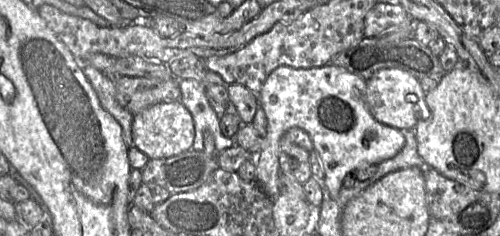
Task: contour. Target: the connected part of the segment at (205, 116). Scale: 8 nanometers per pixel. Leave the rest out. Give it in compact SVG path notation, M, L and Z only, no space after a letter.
M207 69L202 81L194 79L178 80L181 91L180 102L189 110L193 118L195 138L192 149L196 151L204 150L203 133L205 131L209 131L213 136L215 148L219 153L234 146L234 140L222 134L220 118L210 107L205 91L205 87L208 83L225 86L229 84L227 84L219 74Z

